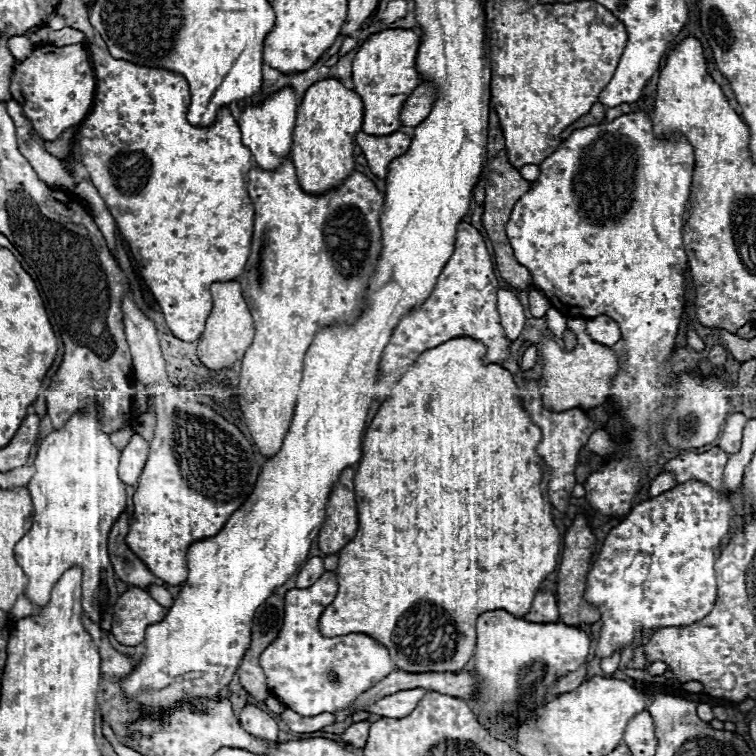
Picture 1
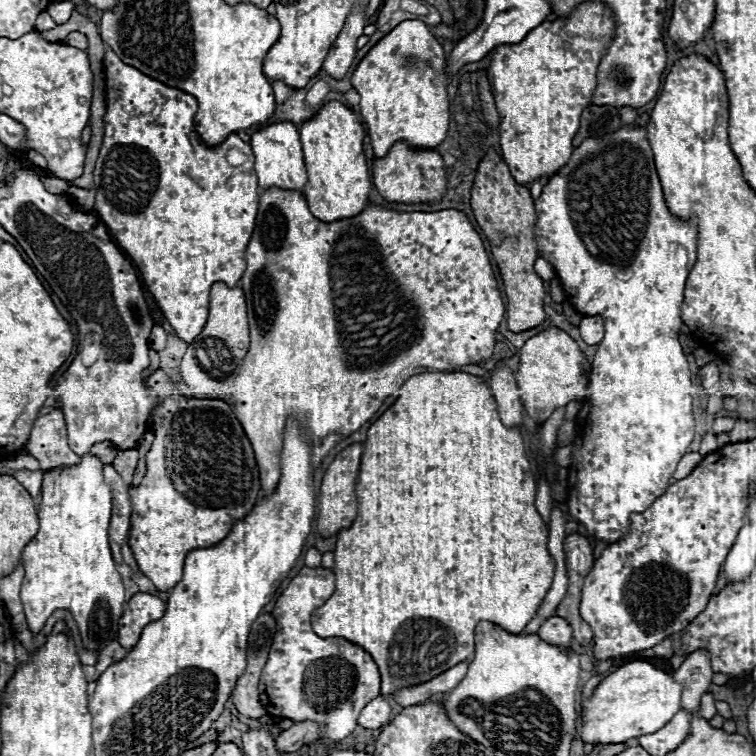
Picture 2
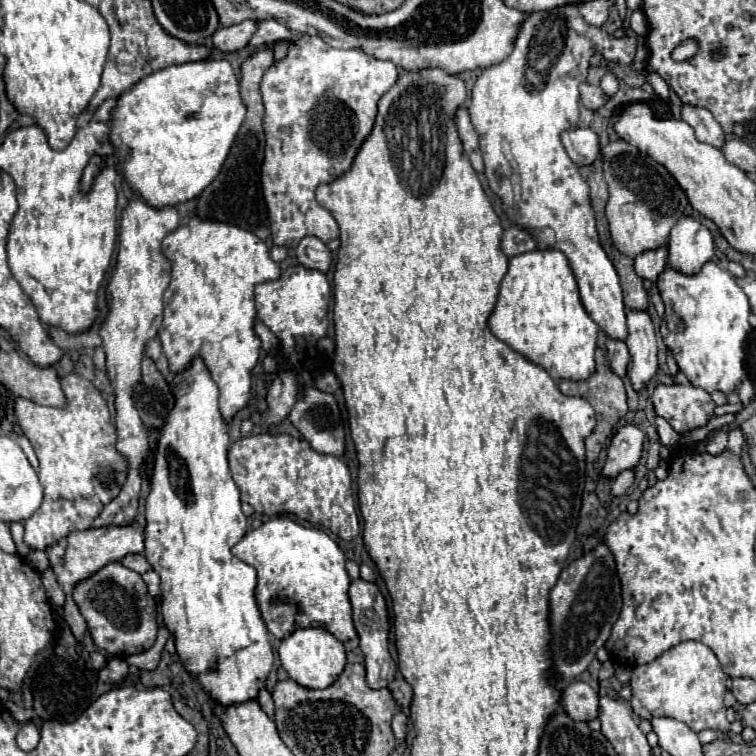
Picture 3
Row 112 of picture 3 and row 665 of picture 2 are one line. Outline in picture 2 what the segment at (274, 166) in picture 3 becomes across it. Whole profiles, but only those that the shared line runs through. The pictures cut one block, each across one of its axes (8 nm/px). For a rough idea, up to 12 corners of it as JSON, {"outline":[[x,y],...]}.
{"outline":[[302,568],[278,596],[260,682],[268,714],[332,748],[380,696],[374,660],[320,638],[334,574]]}

